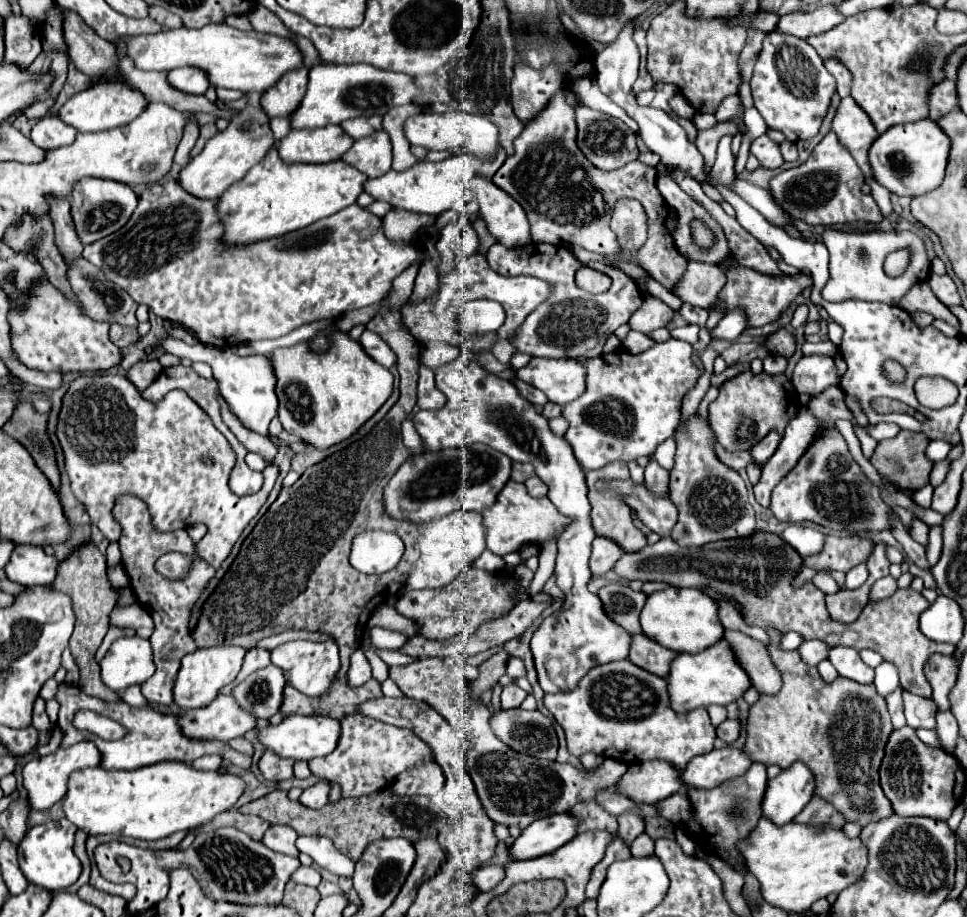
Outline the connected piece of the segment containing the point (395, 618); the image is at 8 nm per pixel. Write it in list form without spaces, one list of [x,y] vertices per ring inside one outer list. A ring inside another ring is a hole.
[[[386,605],[378,607],[378,609],[374,611],[374,615],[370,615],[368,627],[370,627],[370,629],[372,629],[372,627],[392,629],[392,631],[400,631],[400,633],[404,633],[404,635],[408,635],[408,637],[414,637],[414,635],[416,635],[416,629],[418,629],[412,619],[402,617],[396,609],[386,607]]]

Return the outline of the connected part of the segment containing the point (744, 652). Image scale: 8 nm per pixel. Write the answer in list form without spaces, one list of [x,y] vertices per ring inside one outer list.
[[[726,631],[724,639],[728,639],[730,647],[736,651],[738,661],[760,693],[774,695],[782,689],[782,675],[772,663],[768,647],[762,641],[754,641],[740,631]]]

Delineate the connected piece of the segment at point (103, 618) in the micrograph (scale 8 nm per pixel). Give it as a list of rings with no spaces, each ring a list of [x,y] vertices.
[[[90,541],[80,545],[76,551],[72,551],[60,565],[58,565],[58,575],[52,583],[54,589],[60,589],[64,593],[68,593],[72,597],[74,603],[74,613],[76,613],[76,625],[74,625],[74,633],[70,637],[70,651],[80,667],[80,683],[78,687],[86,693],[86,695],[94,695],[106,701],[116,701],[118,693],[110,691],[106,685],[102,685],[100,679],[100,671],[98,671],[98,663],[94,659],[106,631],[108,631],[108,615],[110,611],[116,607],[118,603],[118,595],[120,589],[112,587],[106,575],[106,557],[104,553],[98,551],[98,547]]]

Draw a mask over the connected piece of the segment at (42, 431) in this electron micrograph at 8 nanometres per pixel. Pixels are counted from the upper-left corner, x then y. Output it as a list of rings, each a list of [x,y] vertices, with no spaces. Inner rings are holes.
[[[18,403],[12,419],[2,429],[28,449],[38,469],[60,495],[60,469],[56,463],[54,445],[46,433],[46,425],[48,413],[38,413],[32,403]]]

